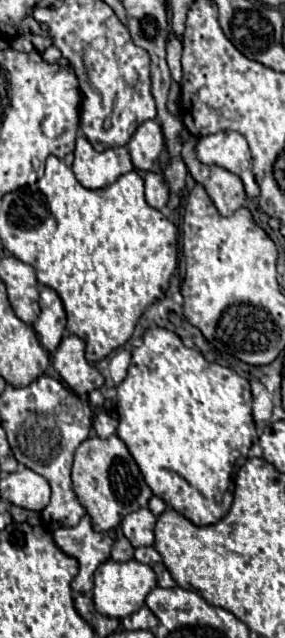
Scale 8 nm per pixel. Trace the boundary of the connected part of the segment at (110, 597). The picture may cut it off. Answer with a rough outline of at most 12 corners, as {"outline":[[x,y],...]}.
{"outline":[[135,559],[95,573],[95,609],[123,619],[145,605],[157,579]]}

